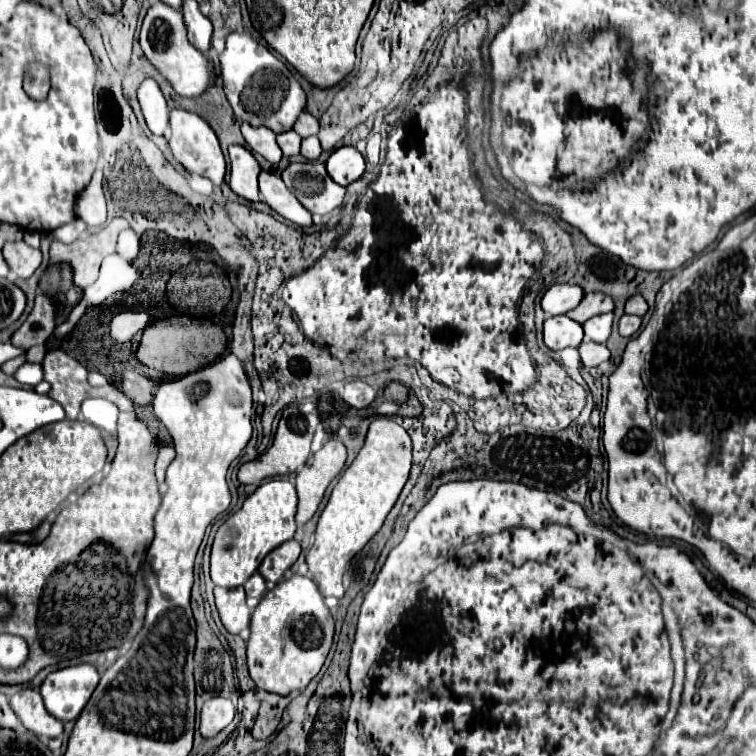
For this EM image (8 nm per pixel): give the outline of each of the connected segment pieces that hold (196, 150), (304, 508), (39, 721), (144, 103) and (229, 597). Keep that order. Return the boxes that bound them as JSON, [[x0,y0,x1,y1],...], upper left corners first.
[[169,109,225,185],[297,439,345,525],[11,689,63,737],[137,79,169,135],[215,587,251,635]]

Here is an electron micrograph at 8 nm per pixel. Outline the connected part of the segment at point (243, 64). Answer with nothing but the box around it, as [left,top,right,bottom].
[219,31,305,133]

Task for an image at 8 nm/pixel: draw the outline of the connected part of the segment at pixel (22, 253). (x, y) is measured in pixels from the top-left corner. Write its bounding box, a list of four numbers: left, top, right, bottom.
[3,241,41,279]

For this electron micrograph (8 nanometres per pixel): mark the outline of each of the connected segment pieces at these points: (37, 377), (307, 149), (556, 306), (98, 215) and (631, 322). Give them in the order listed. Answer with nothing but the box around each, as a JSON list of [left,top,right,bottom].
[[15,363,43,387],[301,137,321,161],[541,283,585,317],[77,169,107,227],[619,315,641,337]]

